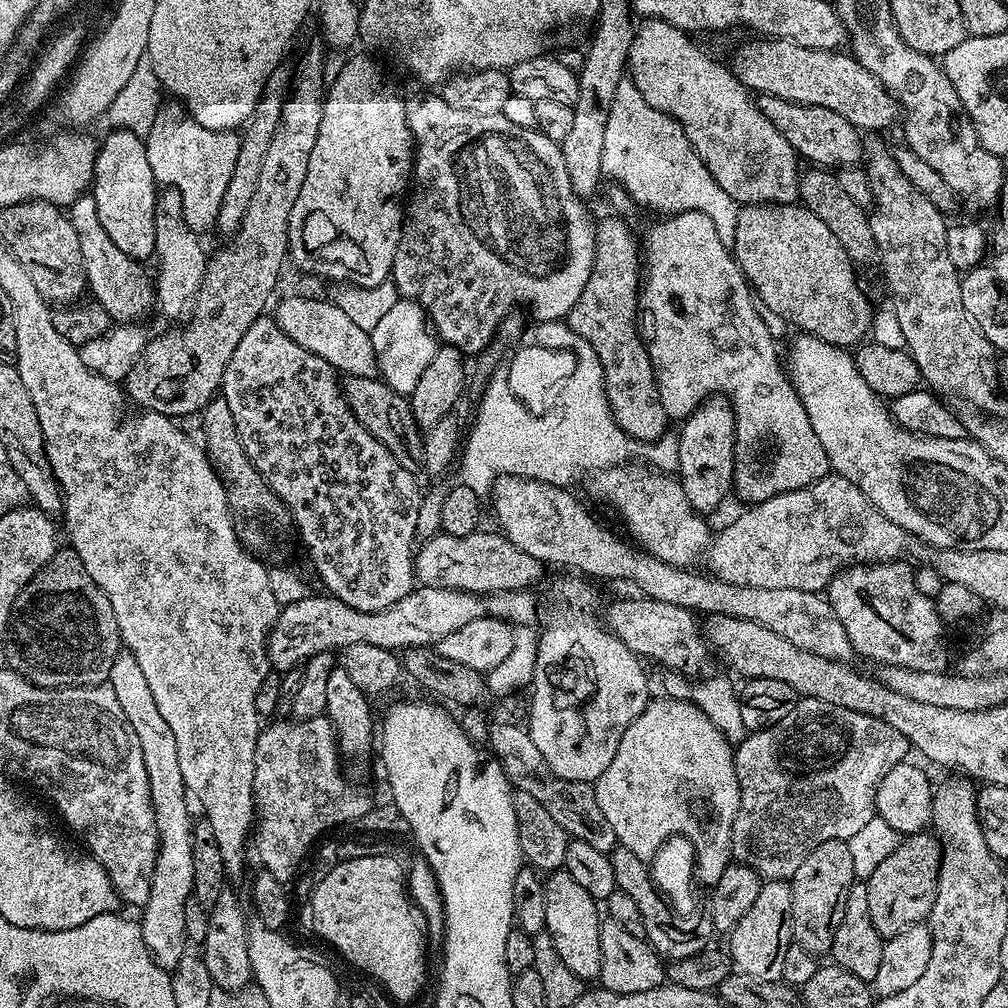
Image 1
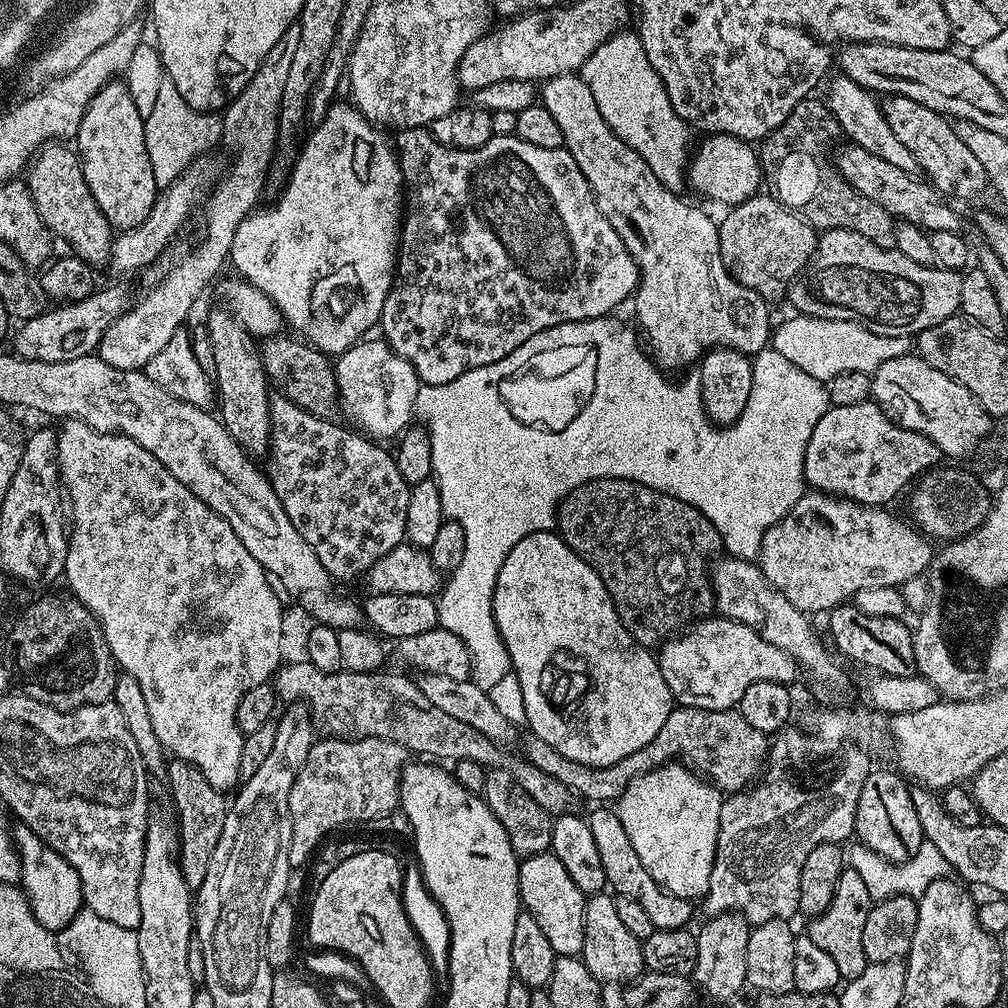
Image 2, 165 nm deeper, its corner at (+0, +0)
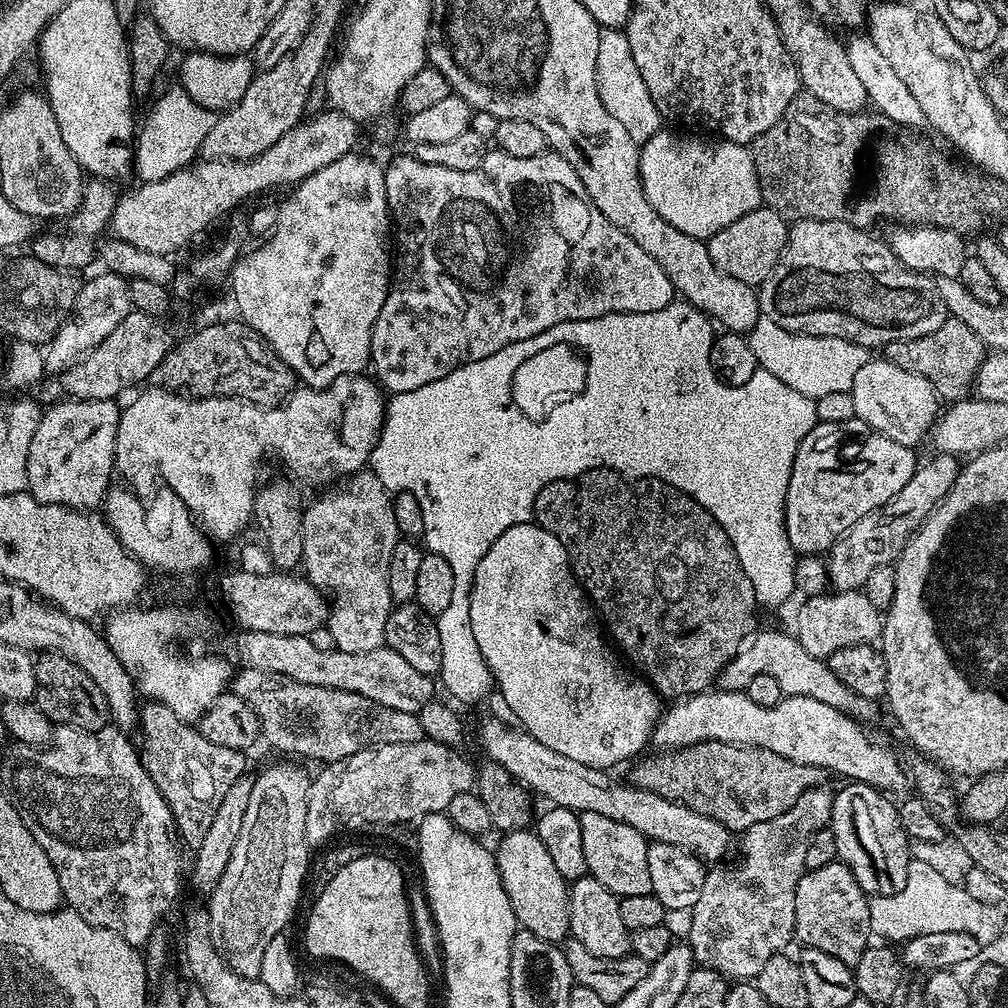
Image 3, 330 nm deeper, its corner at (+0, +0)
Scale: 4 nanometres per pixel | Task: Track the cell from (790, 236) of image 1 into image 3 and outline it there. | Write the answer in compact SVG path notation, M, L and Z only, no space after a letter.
M761 206L750 210L750 214L742 214L742 218L738 218L738 222L730 222L730 226L722 226L722 230L718 230L718 234L708 237L706 241L708 253L714 266L718 266L718 270L722 270L722 274L730 274L730 278L738 278L738 282L759 286L772 273L773 266L778 262L780 252L788 241L789 227L789 221L785 217L778 215L773 208Z

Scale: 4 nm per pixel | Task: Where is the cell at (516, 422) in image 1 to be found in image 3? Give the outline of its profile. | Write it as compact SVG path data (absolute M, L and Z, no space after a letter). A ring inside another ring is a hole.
M683 298L673 299L672 303L662 306L662 310L654 310L653 312L615 312L614 314L606 314L598 318L590 318L589 320L571 320L570 322L562 322L558 326L554 326L550 330L546 330L542 334L538 334L534 338L526 338L514 342L510 346L506 346L502 350L498 350L494 354L490 354L490 358L482 358L478 362L470 362L463 364L458 370L454 370L450 374L446 374L446 378L438 378L438 382L430 382L426 386L418 386L418 390L410 390L409 392L397 392L387 401L386 415L384 418L384 429L380 431L380 440L374 446L372 458L370 461L370 470L382 482L382 486L387 488L389 493L409 492L414 494L414 498L418 498L418 506L422 506L422 522L424 523L424 535L422 544L425 549L434 554L438 554L442 558L446 558L446 562L450 562L450 570L454 570L454 594L450 598L450 606L446 606L446 610L442 610L442 614L436 617L436 625L438 626L438 639L442 641L442 666L438 673L439 683L453 696L453 701L461 700L464 704L476 704L479 700L484 700L488 695L493 695L494 681L492 679L492 671L490 666L486 666L486 658L482 658L482 650L478 650L478 641L474 638L474 630L470 628L470 594L472 593L472 579L478 570L478 562L482 562L482 557L486 554L486 550L490 550L490 546L494 546L494 542L498 542L498 537L506 534L506 530L510 530L510 526L518 526L519 524L527 524L533 519L532 511L534 510L534 502L538 498L538 494L550 482L555 480L568 480L571 476L577 476L583 472L589 472L595 468L609 468L611 472L617 472L619 476L627 476L630 480L661 480L670 486L674 486L682 494L686 494L690 498L694 498L694 502L698 502L710 515L715 518L719 524L724 527L726 534L730 538L730 542L734 546L734 550L738 554L738 562L742 562L742 570L746 570L746 578L750 578L750 582L756 591L756 599L761 605L766 604L770 608L776 608L779 604L784 604L791 598L792 592L797 591L796 586L796 561L797 553L792 551L790 542L788 541L788 531L784 525L784 503L786 502L786 490L790 482L790 474L794 466L794 458L798 454L798 446L802 442L802 438L806 438L806 434L810 434L812 427L818 423L816 418L816 401L811 396L806 394L798 394L798 390L790 390L790 386L786 386L786 382L782 382L782 378L774 378L774 374L770 374L766 369L757 367L756 372L750 378L750 382L746 385L746 390L733 390L728 385L722 383L714 374L714 366L710 362L710 350L712 349L712 341L714 339L713 321L709 320L703 312L699 312L694 305L688 303ZM556 346L564 346L568 348L574 358L582 364L584 376L518 376L520 368L530 362L532 358L536 358L538 354L556 348Z

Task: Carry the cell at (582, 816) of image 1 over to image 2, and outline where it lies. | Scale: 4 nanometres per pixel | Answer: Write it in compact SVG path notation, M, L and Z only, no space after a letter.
M301 662L301 664L285 663L277 671L274 677L274 687L276 695L281 701L296 702L300 701L308 705L308 713L312 716L313 725L317 729L324 731L323 735L328 738L338 740L364 740L366 737L382 738L402 746L409 753L417 752L417 757L431 758L436 762L455 762L457 760L469 759L483 765L485 769L504 768L514 778L538 806L542 806L549 814L560 814L570 799L568 788L558 782L555 778L550 778L550 774L542 774L538 766L529 764L527 760L519 755L511 756L501 745L495 744L486 734L478 734L474 726L466 726L466 722L458 722L458 718L453 718L451 714L446 714L426 694L420 689L419 683L415 679L411 680L408 676L399 676L396 672L381 670L378 672L349 672L341 670L338 672L323 672L318 670L318 666Z

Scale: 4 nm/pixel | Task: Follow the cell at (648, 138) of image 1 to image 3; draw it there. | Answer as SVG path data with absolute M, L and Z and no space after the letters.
M605 28L601 31L598 42L596 85L602 106L606 106L606 110L610 110L610 115L625 128L626 134L630 134L630 138L634 138L637 146L645 144L652 135L661 131L662 117L660 111L658 106L654 106L654 98L650 98L650 90L646 90L646 82L642 82L642 74L638 74L638 65L634 63L634 54L630 54L627 31L620 28Z

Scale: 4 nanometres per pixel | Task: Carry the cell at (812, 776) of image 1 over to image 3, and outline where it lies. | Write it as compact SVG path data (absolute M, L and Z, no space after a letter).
M813 786L808 788L786 810L786 814L778 814L778 818L770 818L770 822L758 822L750 826L739 837L740 861L736 868L727 872L724 866L716 868L704 877L702 895L690 909L692 921L688 924L686 942L692 948L693 961L699 967L719 972L721 976L732 982L748 982L770 962L770 958L781 955L788 943L793 943L794 930L794 890L798 890L798 882L805 874L806 846L818 830L829 827L832 822L833 789Z

